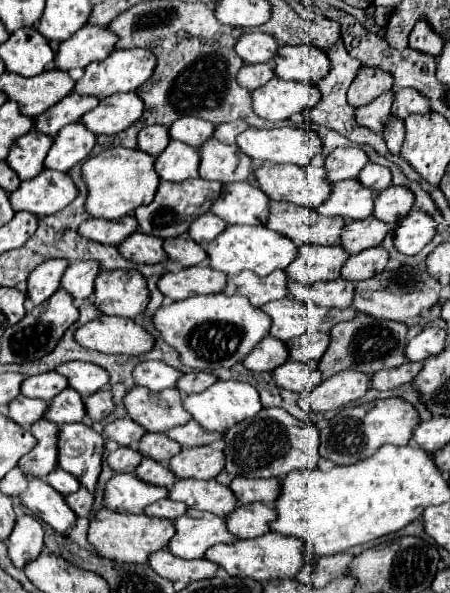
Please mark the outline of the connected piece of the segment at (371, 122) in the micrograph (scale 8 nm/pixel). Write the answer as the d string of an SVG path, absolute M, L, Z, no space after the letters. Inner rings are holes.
M386 91L378 99L374 99L372 103L356 109L356 121L358 121L358 125L370 129L372 133L382 133L388 117L390 117L392 99L394 99L394 91Z

